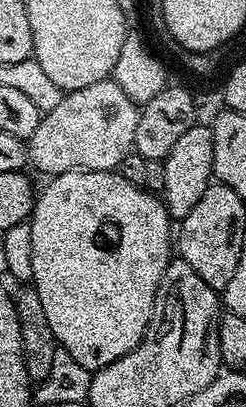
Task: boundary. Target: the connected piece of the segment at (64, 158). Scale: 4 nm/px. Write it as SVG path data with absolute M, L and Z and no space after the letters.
M113 80L88 84L88 88L63 93L60 104L56 104L56 108L43 113L36 132L32 132L28 140L29 165L43 170L46 176L73 170L117 171L124 156L134 150L139 109L139 103L133 102L124 92L124 88L120 88Z

